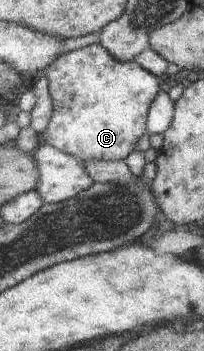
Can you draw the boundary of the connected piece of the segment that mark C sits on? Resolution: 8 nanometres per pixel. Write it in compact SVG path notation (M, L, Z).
M102 44L88 45L69 53L64 53L47 67L45 76L50 81L49 93L52 97L54 114L41 136L46 145L60 149L60 152L76 156L84 162L101 160L122 162L136 151L140 136L148 134L148 113L152 103L160 95L162 79L142 68L135 60L123 63L116 60Z

